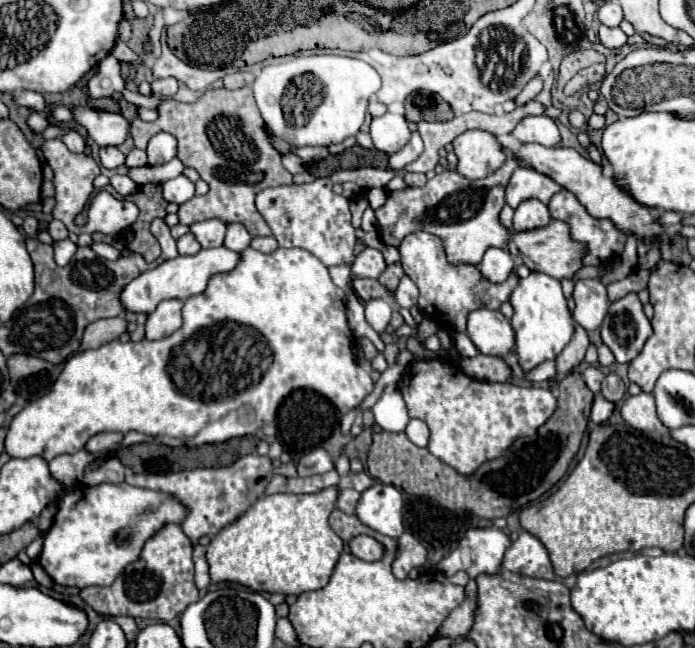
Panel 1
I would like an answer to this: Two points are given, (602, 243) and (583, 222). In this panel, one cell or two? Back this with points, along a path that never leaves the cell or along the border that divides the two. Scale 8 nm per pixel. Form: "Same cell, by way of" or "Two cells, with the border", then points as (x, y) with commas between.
Same cell, by way of (589, 236)

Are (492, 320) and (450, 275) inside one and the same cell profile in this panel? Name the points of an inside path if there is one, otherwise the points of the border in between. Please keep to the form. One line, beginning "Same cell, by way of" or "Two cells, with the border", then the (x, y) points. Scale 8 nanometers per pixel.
Two cells, with the border (467, 332), (468, 316), (473, 311), (484, 308), (499, 310)

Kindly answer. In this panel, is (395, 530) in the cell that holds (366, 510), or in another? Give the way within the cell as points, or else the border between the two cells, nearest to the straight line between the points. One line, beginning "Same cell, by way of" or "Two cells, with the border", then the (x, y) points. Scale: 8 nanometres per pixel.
Same cell, by way of (378, 522)

